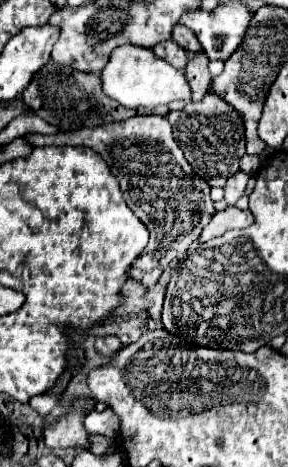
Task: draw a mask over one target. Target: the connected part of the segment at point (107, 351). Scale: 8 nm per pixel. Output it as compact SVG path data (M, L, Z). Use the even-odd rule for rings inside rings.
M105 336L105 338L97 338L95 348L99 354L103 356L115 356L121 350L121 340L117 336Z

